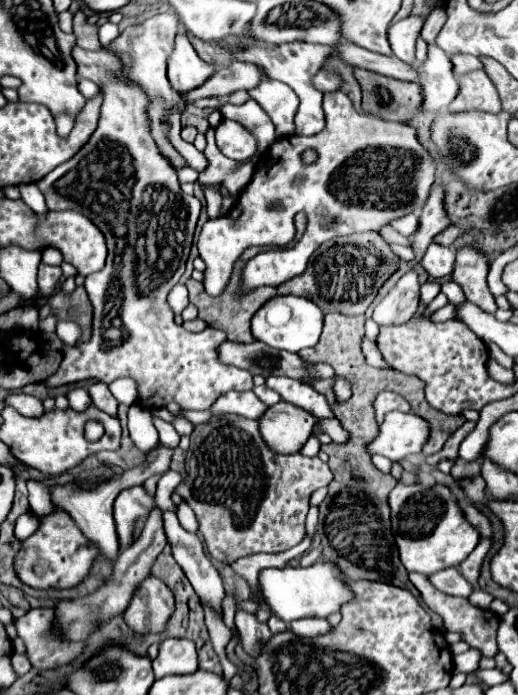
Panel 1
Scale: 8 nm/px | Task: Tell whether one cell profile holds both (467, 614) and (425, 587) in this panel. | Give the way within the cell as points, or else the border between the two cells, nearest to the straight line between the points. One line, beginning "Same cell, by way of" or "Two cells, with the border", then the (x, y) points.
Same cell, by way of (444, 607)

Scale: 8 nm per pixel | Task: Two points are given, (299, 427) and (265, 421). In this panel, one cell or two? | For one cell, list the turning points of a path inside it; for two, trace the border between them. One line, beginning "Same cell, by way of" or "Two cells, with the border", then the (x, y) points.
Same cell, by way of (282, 428)

